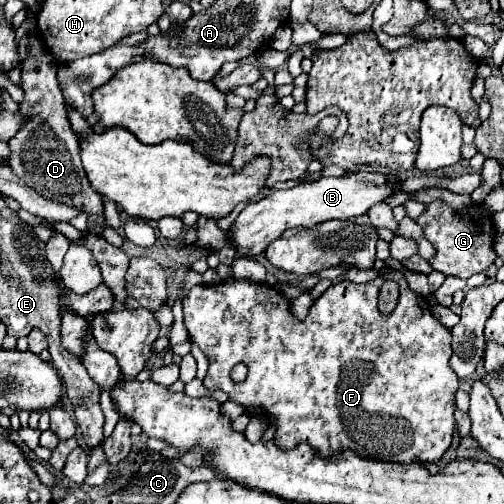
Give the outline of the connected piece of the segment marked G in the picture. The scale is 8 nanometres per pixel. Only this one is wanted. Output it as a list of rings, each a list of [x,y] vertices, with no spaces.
[[[433,201],[427,205],[427,211],[417,219],[417,223],[423,227],[425,237],[437,249],[435,259],[431,259],[429,263],[435,271],[441,271],[443,275],[457,275],[461,279],[469,279],[471,275],[487,270],[497,256],[494,250],[493,221],[489,215],[483,215],[475,205],[463,211],[453,211],[449,205]]]

